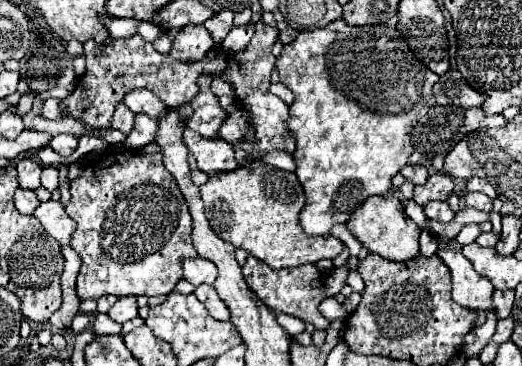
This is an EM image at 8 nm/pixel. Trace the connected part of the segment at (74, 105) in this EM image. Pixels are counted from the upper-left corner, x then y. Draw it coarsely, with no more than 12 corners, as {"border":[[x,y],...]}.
{"border":[[141,36],[85,42],[87,72],[63,116],[109,130],[127,92],[147,88],[179,108],[201,74],[227,68],[159,54]]}

